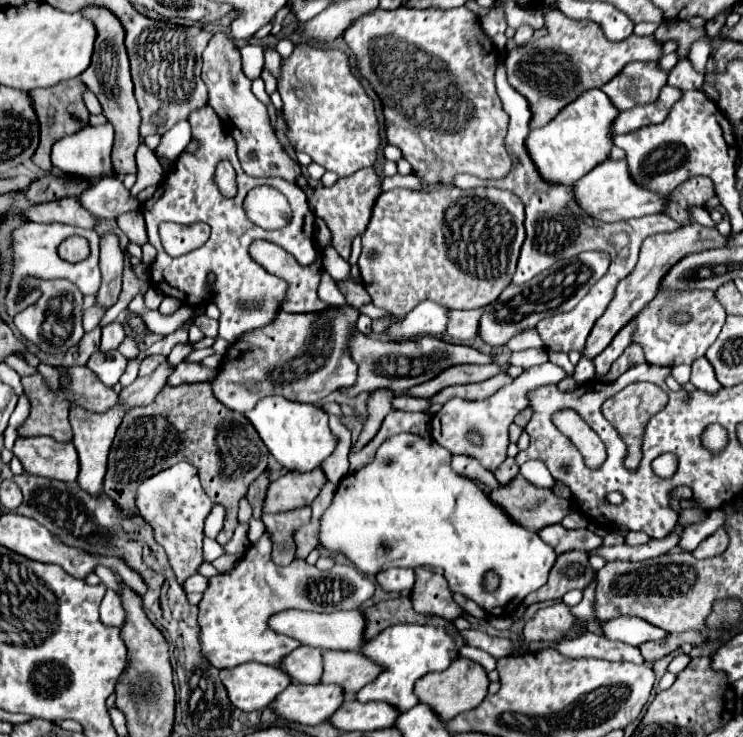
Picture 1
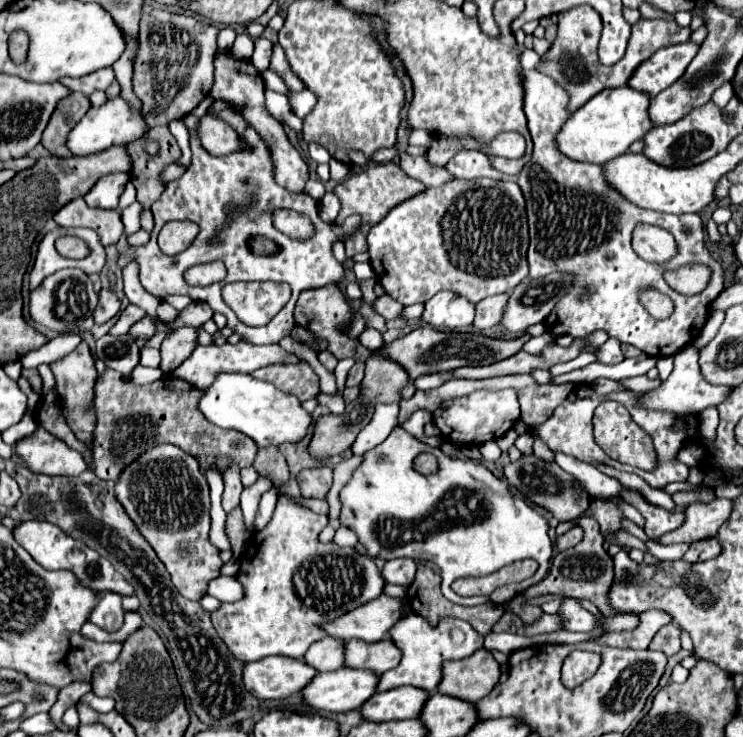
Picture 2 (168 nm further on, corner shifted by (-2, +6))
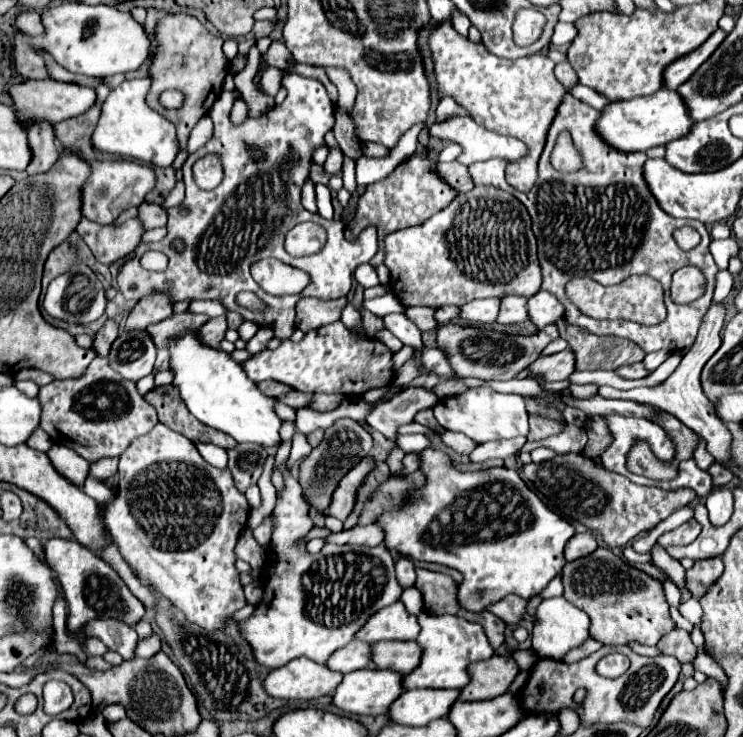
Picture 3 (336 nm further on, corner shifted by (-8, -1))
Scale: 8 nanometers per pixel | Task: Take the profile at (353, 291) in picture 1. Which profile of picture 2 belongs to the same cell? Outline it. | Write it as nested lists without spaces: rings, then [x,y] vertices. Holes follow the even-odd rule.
[[[384,294],[384,296],[378,296],[378,298],[374,300],[372,308],[374,308],[380,316],[384,316],[386,320],[394,320],[394,318],[400,316],[400,310],[402,310],[404,306],[402,306],[400,302],[396,302],[394,298],[390,298],[388,294]]]

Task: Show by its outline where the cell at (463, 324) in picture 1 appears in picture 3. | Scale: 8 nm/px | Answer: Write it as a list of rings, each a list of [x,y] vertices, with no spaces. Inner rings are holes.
[[[506,295],[502,299],[498,323],[520,323],[528,319],[528,309],[526,309],[526,297],[518,295]]]

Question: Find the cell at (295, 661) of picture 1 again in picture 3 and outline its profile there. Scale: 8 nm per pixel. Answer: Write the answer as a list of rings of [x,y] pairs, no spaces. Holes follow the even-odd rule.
[[[354,639],[350,645],[344,645],[342,649],[338,649],[330,659],[328,659],[328,667],[340,673],[350,673],[350,671],[358,671],[364,669],[372,663],[372,653],[370,653],[370,645],[364,641]]]

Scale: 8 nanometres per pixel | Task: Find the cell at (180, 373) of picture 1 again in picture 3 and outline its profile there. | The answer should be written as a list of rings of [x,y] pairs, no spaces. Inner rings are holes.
[[[336,321],[308,331],[298,343],[282,341],[278,349],[266,349],[258,353],[248,363],[242,363],[242,367],[256,383],[274,379],[302,393],[342,393],[344,397],[362,397],[370,389],[388,387],[392,383],[392,355],[394,353],[382,341],[374,341],[372,337],[364,339],[350,331],[342,321]]]

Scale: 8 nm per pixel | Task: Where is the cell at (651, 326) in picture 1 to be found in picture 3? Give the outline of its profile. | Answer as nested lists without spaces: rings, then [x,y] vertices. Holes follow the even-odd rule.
[[[564,95],[562,105],[558,107],[558,115],[548,131],[548,143],[540,157],[540,179],[532,191],[520,193],[506,183],[504,179],[506,161],[502,159],[470,165],[472,181],[474,185],[492,185],[502,191],[508,191],[514,197],[518,197],[518,201],[524,203],[524,207],[532,217],[532,231],[538,239],[538,257],[540,257],[540,267],[544,277],[542,289],[554,293],[560,299],[560,303],[566,307],[568,323],[584,327],[594,335],[626,337],[636,345],[640,345],[646,353],[652,353],[658,349],[664,349],[670,353],[682,351],[694,343],[700,321],[714,293],[714,275],[718,267],[708,249],[710,233],[700,221],[674,219],[660,209],[658,201],[654,201],[654,195],[650,193],[642,177],[642,165],[648,159],[646,153],[622,153],[606,145],[606,141],[602,141],[598,137],[598,131],[594,129],[600,115],[602,111],[578,101],[572,95]],[[564,129],[572,131],[574,145],[580,147],[580,153],[586,159],[586,167],[578,173],[560,173],[550,165],[550,153],[554,149],[556,137]],[[682,225],[690,225],[698,229],[698,233],[702,235],[702,241],[698,247],[690,251],[682,251],[676,245],[676,241],[672,239],[672,231]],[[684,265],[694,265],[698,269],[704,269],[706,289],[698,301],[692,301],[688,305],[676,305],[670,298],[671,277],[676,269]],[[636,273],[646,273],[656,281],[660,281],[664,287],[668,317],[664,323],[656,327],[644,327],[632,321],[590,319],[582,315],[576,309],[576,305],[570,303],[566,297],[566,283],[578,275],[588,275],[590,279],[600,281],[602,285],[610,285],[610,283],[620,283],[622,279]]]

